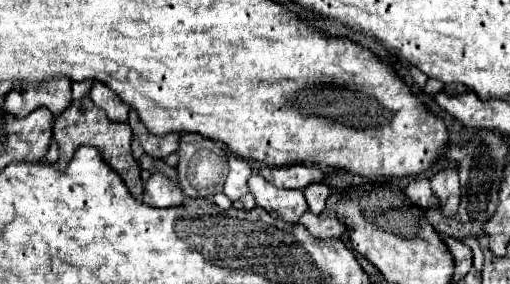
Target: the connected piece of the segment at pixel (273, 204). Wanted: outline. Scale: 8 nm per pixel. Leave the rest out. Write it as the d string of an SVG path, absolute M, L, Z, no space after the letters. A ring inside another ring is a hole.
M253 174L249 178L249 190L255 196L257 206L265 208L271 216L281 218L289 224L299 222L303 212L307 212L307 202L303 192L273 188L273 184L263 180L261 174Z

